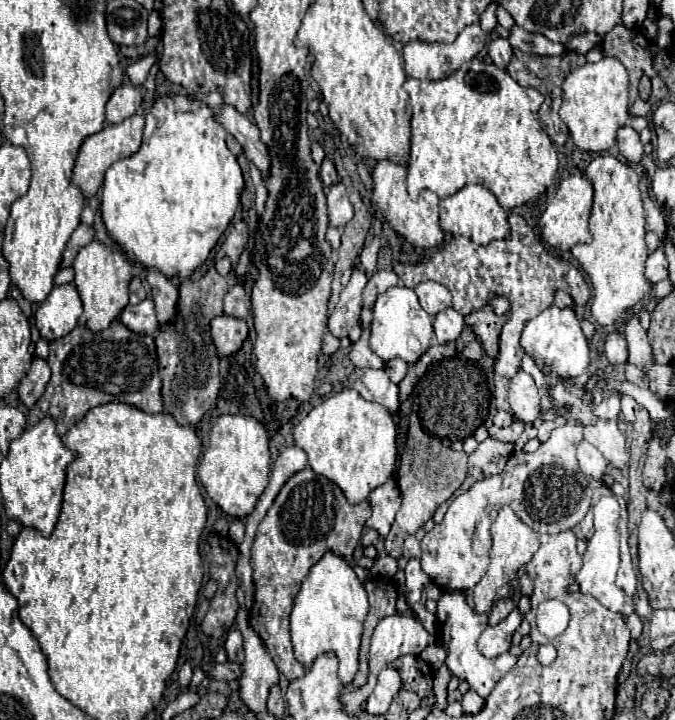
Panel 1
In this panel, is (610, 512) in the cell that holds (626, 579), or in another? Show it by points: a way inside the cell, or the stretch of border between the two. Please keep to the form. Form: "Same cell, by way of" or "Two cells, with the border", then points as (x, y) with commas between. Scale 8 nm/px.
Two cells, with the border (619, 497), (621, 507), (619, 519), (621, 563), (617, 572), (616, 583), (618, 587), (621, 587), (626, 592), (626, 595), (634, 597)

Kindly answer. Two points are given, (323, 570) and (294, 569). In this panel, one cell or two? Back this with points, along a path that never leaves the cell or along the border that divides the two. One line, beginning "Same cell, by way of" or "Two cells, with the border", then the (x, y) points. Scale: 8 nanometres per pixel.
Two cells, with the border (296, 597), (312, 565), (317, 563), (326, 554), (326, 551), (333, 551), (336, 555), (341, 555), (349, 561)

